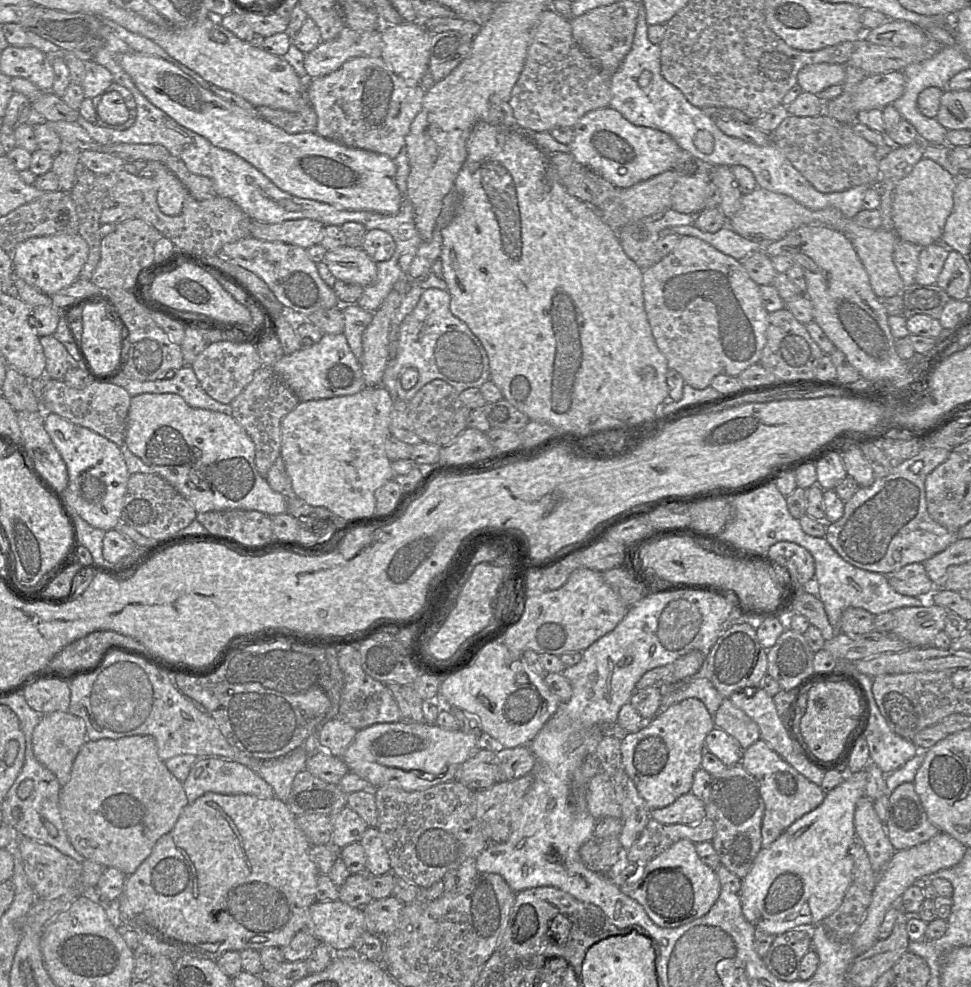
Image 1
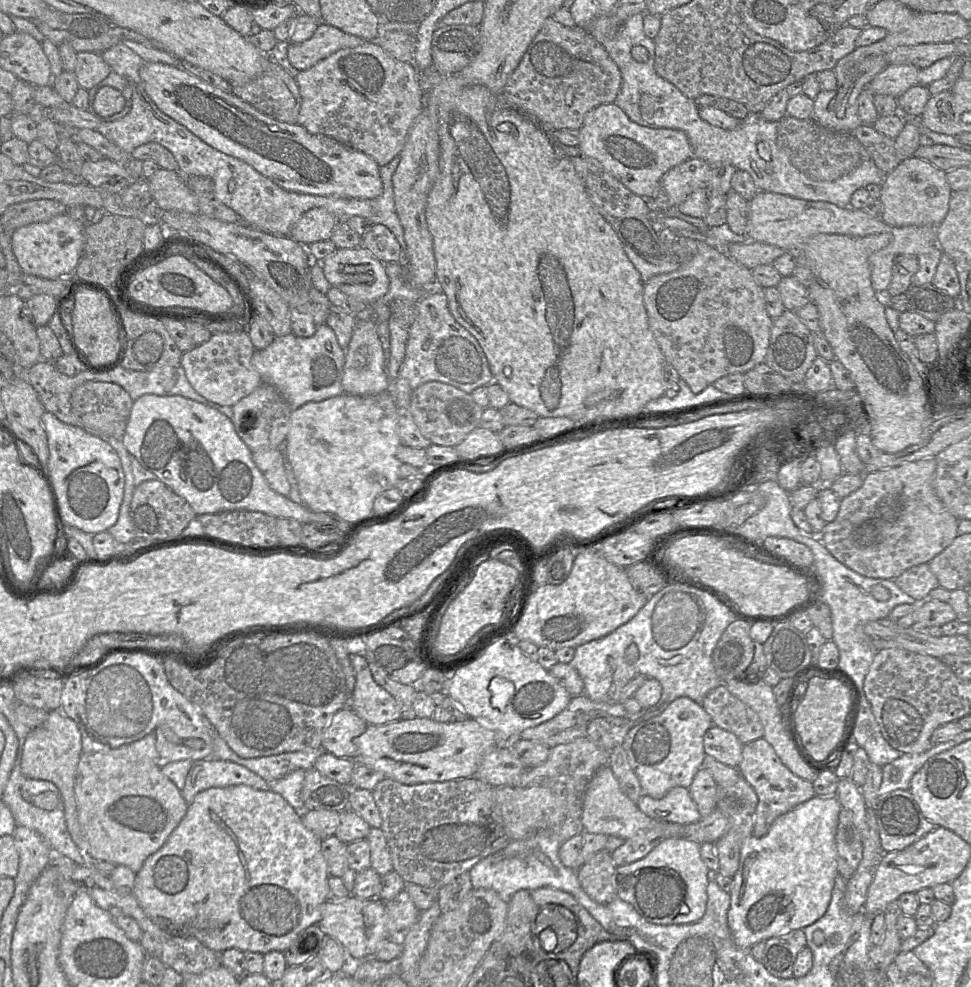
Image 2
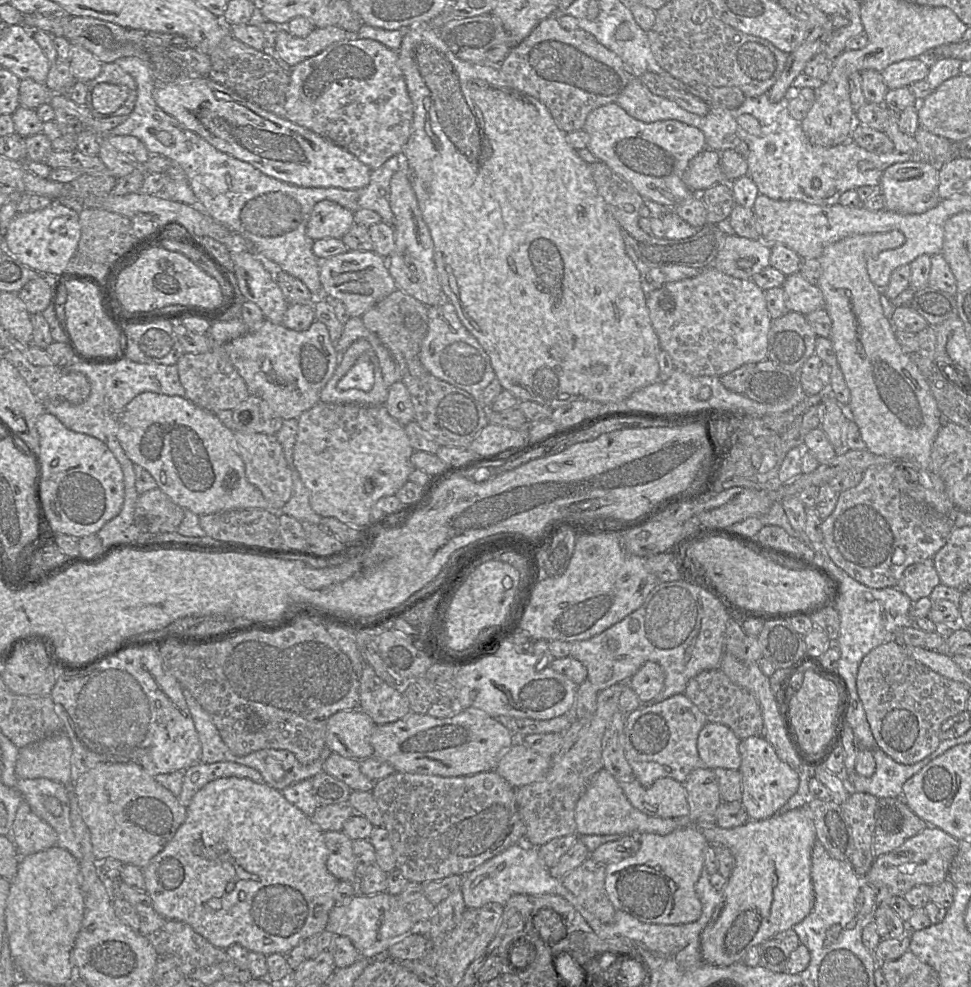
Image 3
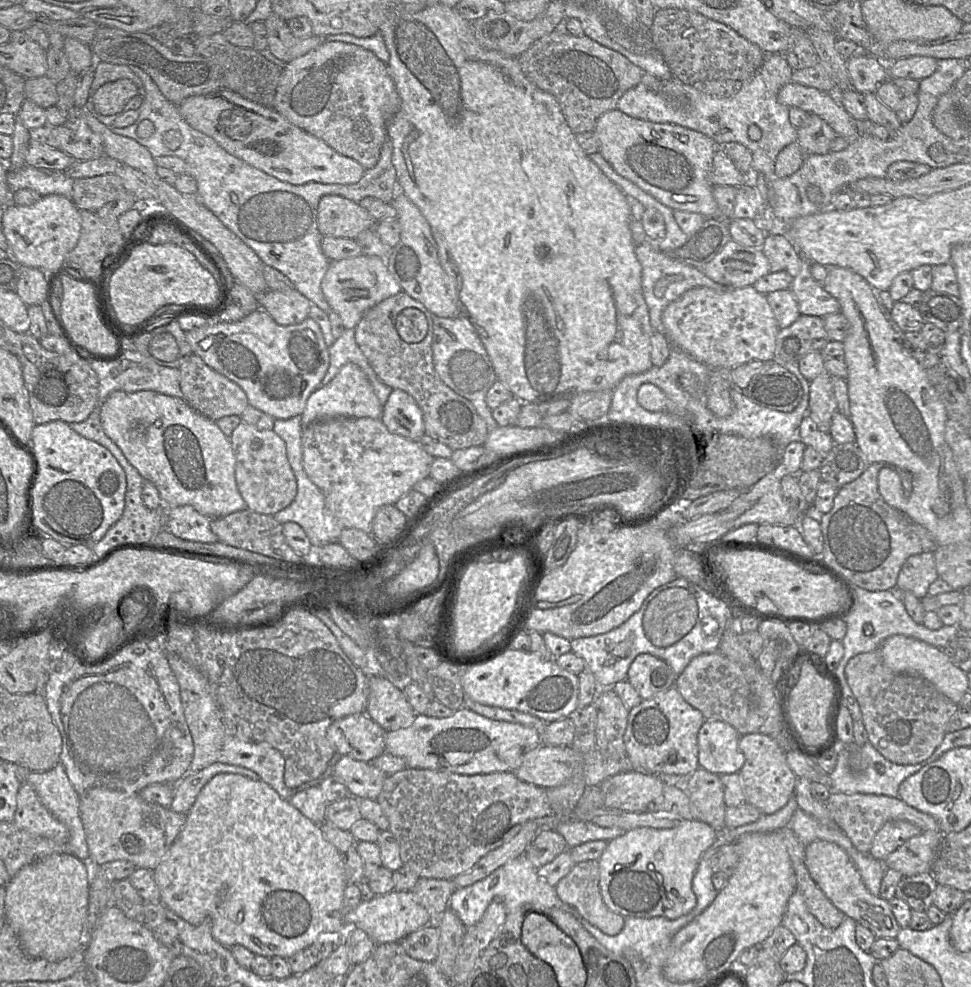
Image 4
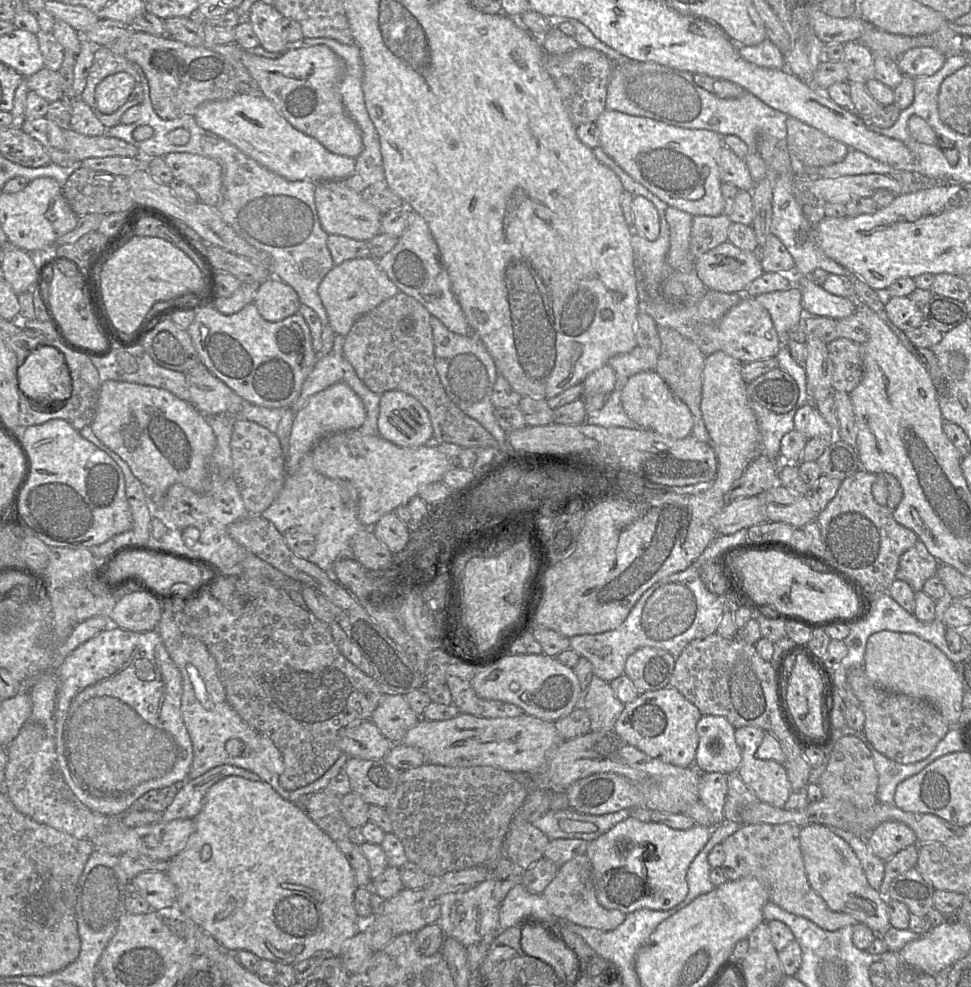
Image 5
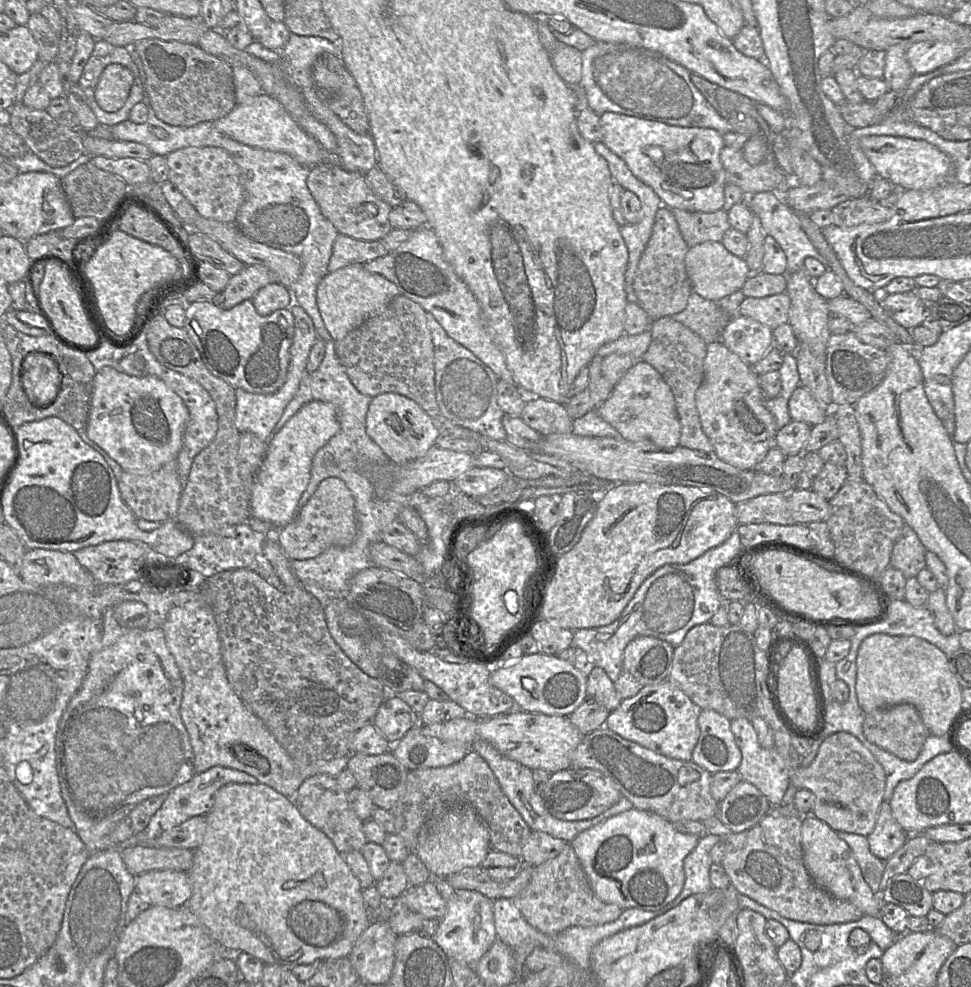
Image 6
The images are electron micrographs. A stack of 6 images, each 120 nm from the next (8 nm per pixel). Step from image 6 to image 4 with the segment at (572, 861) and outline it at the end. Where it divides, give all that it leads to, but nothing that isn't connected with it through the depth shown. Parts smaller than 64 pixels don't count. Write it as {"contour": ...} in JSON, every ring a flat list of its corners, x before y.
{"contour":[[587,860,576,863,571,871,559,880,555,886,558,897,566,904,576,908,583,918,603,933,613,936,618,934,624,925,622,915,611,911,603,901,599,886,598,860]]}

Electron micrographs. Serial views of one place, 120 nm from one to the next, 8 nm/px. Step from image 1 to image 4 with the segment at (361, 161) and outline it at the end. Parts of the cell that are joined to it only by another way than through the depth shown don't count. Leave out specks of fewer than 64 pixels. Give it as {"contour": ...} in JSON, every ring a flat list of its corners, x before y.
{"contour":[[231,90,190,96,178,107,194,129,213,138,231,155,281,181,294,185,308,182,353,184,364,174,365,169,357,161,339,154,323,140,290,123,273,106,250,101]]}

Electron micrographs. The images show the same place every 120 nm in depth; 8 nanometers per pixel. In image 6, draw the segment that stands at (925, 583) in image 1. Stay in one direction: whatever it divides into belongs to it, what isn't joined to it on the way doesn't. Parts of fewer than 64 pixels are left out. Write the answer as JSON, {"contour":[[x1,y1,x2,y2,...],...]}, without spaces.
{"contour":[[905,523,900,537,894,544,890,564,900,570,905,578,916,578,926,567,926,551,916,532]]}

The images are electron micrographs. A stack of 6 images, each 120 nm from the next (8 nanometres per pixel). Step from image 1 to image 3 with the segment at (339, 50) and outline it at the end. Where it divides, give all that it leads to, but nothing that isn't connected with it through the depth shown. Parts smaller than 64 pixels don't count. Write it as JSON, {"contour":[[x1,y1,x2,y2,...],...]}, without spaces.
{"contour":[[339,26,315,27,306,37,293,36,286,27,282,27,275,41,275,48,280,57,294,67,307,58,315,56,329,45,351,40,351,33]]}

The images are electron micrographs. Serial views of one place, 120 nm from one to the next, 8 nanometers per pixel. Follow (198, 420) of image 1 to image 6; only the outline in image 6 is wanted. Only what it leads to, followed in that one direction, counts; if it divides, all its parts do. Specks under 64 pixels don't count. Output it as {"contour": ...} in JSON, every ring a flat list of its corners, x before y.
{"contour":[[108,366,95,373,86,432,124,472,150,474,174,461,189,420,182,399,159,378,130,376]]}

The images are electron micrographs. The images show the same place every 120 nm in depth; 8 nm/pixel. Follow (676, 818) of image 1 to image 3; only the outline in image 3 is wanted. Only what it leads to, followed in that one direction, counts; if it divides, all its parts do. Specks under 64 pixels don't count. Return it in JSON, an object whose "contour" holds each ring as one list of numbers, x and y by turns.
{"contour":[[636,778,619,784,630,803,649,816,660,818,689,816,684,784,672,778,659,778,650,787,644,787]]}

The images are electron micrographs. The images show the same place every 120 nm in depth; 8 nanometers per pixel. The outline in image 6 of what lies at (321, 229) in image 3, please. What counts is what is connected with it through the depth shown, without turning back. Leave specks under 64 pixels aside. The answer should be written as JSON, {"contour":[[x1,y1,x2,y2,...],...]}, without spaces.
{"contour":[[316,165,309,168,306,185,323,216,339,234,374,241,382,239,392,230,389,222,392,207,368,187,365,174,347,171,341,166]]}

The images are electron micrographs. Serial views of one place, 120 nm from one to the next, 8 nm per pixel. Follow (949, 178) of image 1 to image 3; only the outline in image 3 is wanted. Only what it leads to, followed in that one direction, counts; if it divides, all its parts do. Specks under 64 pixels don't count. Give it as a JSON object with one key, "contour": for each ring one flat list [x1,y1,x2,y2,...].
{"contour":[[906,161,888,167,877,190,883,195,884,209,900,214,922,214,938,205,938,166,926,162]]}

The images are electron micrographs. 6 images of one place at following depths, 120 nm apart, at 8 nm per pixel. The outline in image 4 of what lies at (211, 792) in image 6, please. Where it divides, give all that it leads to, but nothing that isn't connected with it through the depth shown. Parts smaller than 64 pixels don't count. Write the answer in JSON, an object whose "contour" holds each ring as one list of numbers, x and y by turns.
{"contour":[[213,763,197,773,187,773,178,783,169,809,175,813,187,814,193,806,199,792,218,774,237,774,253,781,261,781,258,774,241,766]]}

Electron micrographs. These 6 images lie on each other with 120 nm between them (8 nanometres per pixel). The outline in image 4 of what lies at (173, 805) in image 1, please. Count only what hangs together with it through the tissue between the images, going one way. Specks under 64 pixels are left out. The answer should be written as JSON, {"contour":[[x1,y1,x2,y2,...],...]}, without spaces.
{"contour":[[94,786,79,796,79,812,89,857,99,865,124,860,136,868,153,871,165,858,186,823,186,814,147,802,139,794]]}

